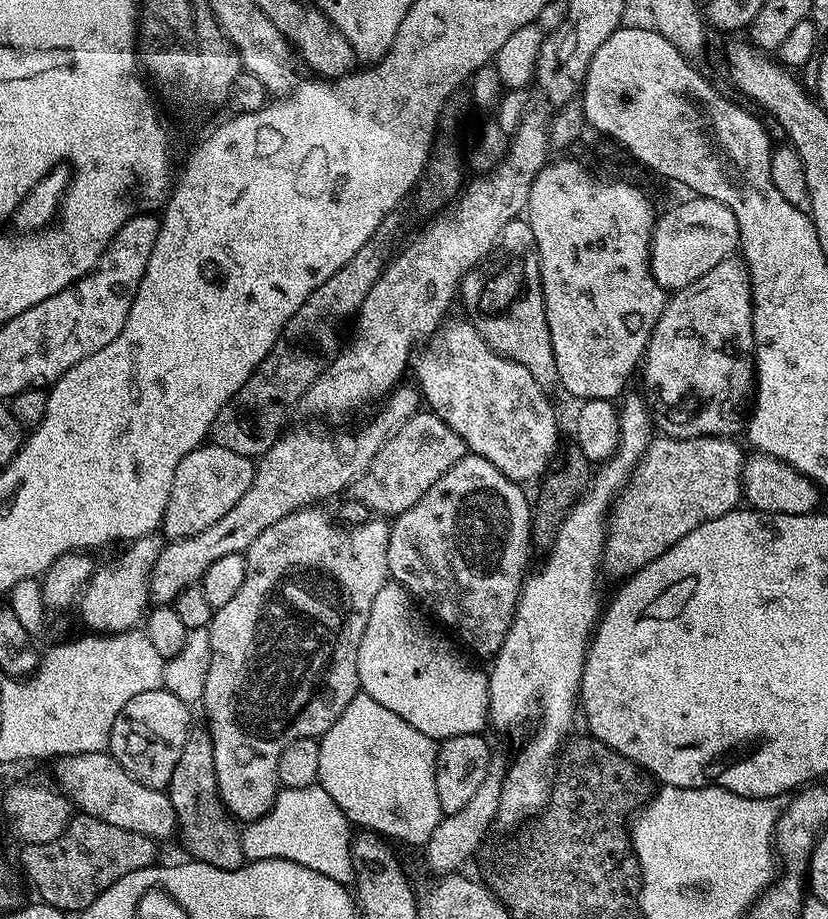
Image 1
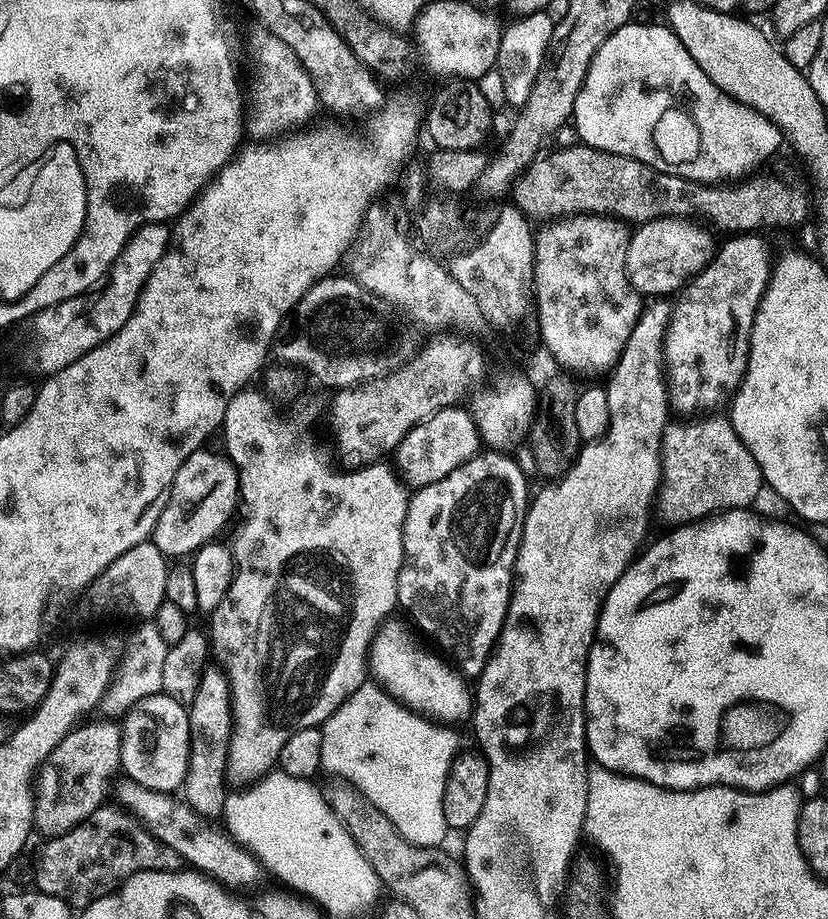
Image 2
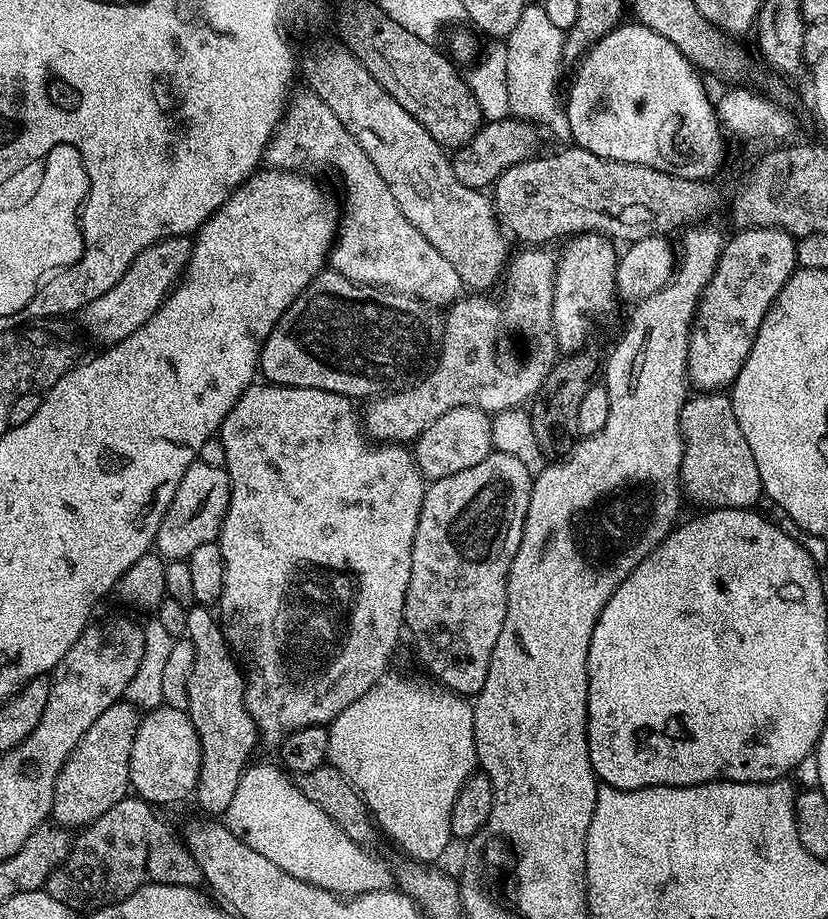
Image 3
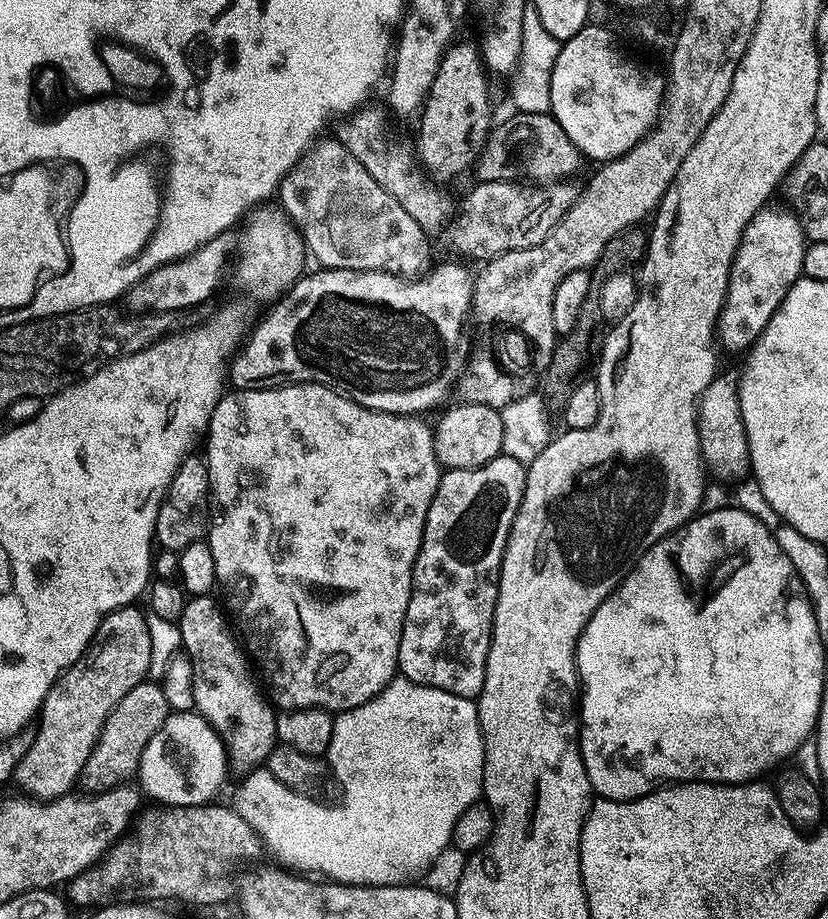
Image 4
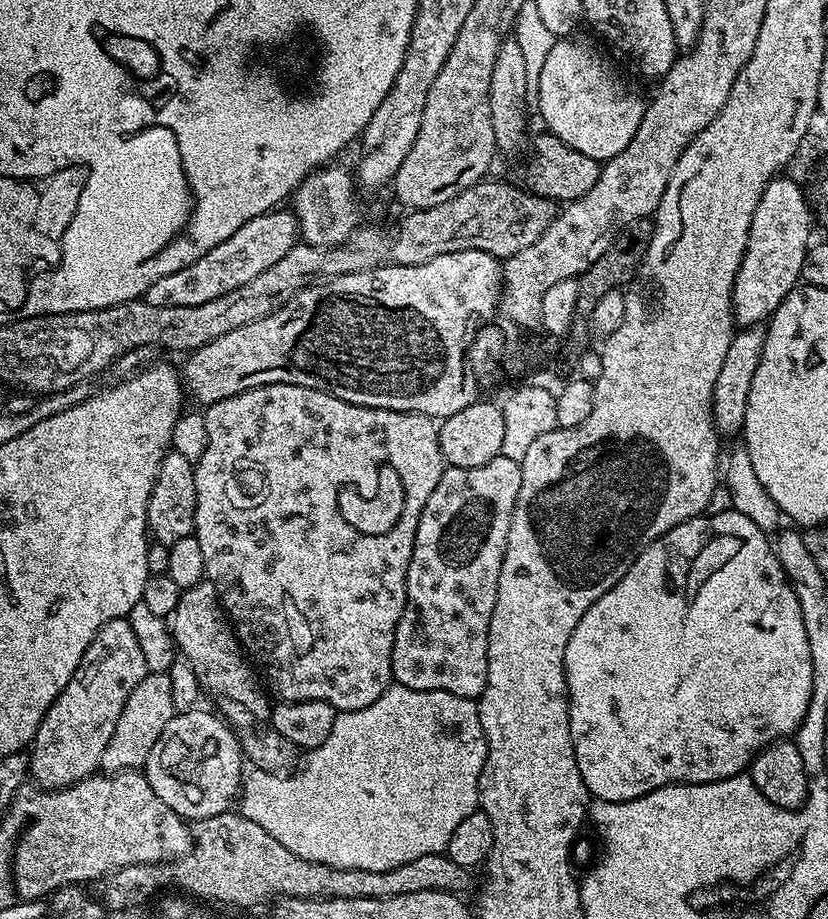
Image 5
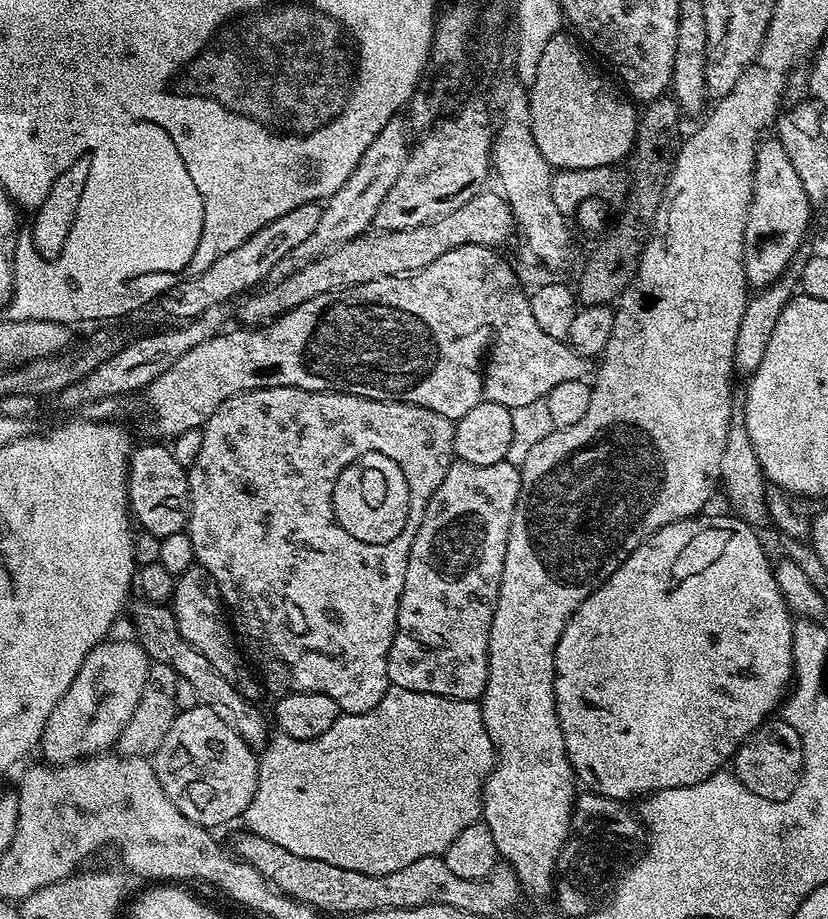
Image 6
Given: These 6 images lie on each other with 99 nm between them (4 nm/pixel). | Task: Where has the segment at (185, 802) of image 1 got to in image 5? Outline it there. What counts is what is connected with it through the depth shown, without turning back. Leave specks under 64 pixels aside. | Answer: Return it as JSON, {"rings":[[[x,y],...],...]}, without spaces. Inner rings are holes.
{"rings":[[[207,578],[181,591],[178,606],[170,617],[170,627],[179,655],[188,660],[190,666],[194,666],[194,674],[198,674],[200,687],[207,695],[209,692],[212,696],[221,696],[222,699],[237,704],[256,720],[269,719],[270,703],[260,693],[261,681],[258,679],[257,669],[240,647],[240,639],[228,619],[228,613],[220,605],[216,587]]]}

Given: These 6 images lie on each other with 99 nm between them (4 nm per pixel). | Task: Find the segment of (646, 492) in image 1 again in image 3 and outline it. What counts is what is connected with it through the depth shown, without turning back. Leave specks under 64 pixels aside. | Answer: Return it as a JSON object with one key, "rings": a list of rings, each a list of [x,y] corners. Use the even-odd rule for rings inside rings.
{"rings":[[[704,390],[689,395],[680,411],[680,436],[684,439],[684,453],[680,467],[680,486],[685,497],[696,504],[708,504],[709,509],[746,508],[751,509],[756,499],[761,499],[762,489],[758,478],[758,466],[754,466],[754,454],[746,446],[746,434],[734,418],[734,406],[731,395],[720,390]]]}

